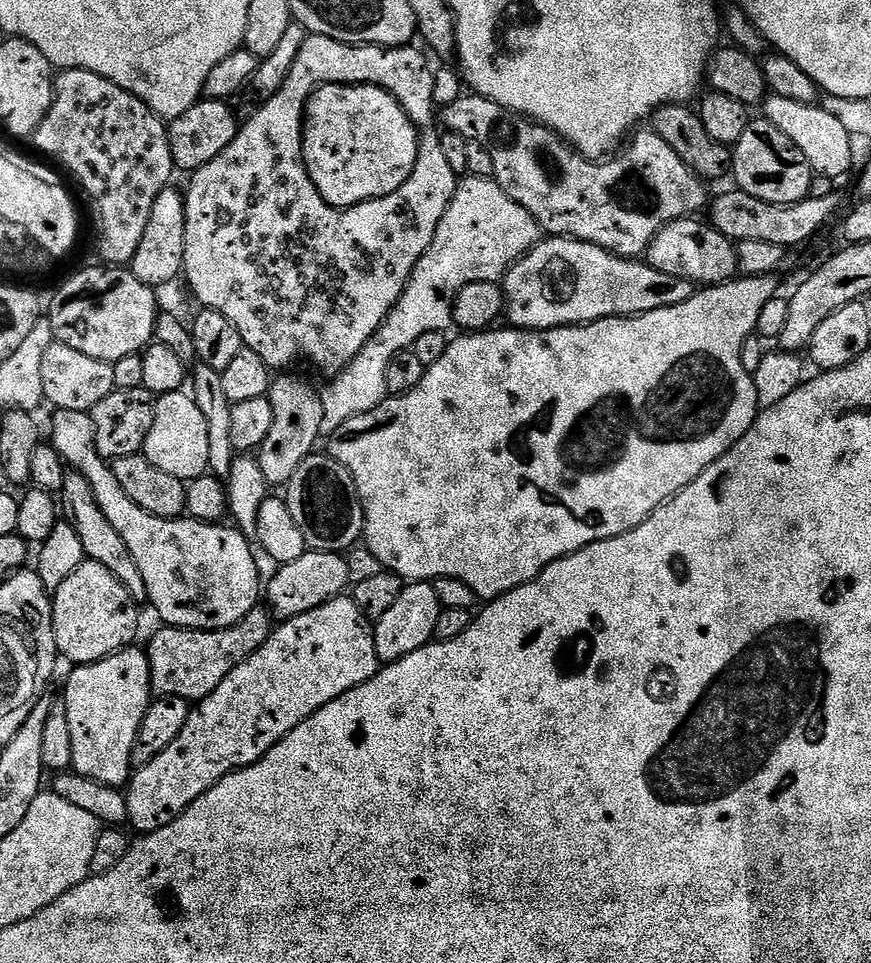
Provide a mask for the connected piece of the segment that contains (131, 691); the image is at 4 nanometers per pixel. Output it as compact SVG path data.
M129 646L116 652L113 656L107 656L104 660L99 660L93 664L82 664L71 669L72 673L68 676L68 685L64 688L64 696L62 703L66 706L66 722L70 722L70 739L74 741L74 758L72 759L72 768L78 774L82 774L86 778L94 778L94 782L102 782L111 788L123 789L127 785L133 771L132 751L136 745L136 739L140 733L142 726L142 718L146 718L146 710L152 705L154 693L152 691L152 671L150 670L150 662L148 661L147 651L143 647Z

